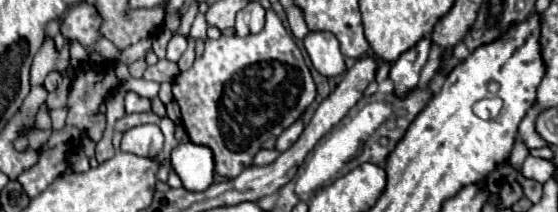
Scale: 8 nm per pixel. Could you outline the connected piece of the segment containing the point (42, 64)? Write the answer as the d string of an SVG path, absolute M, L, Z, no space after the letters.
M47 40L41 50L37 52L35 60L33 60L33 66L31 66L31 86L39 86L43 84L45 76L49 72L63 72L69 64L69 52L67 48L63 48L61 52L55 50L53 46L53 40Z

